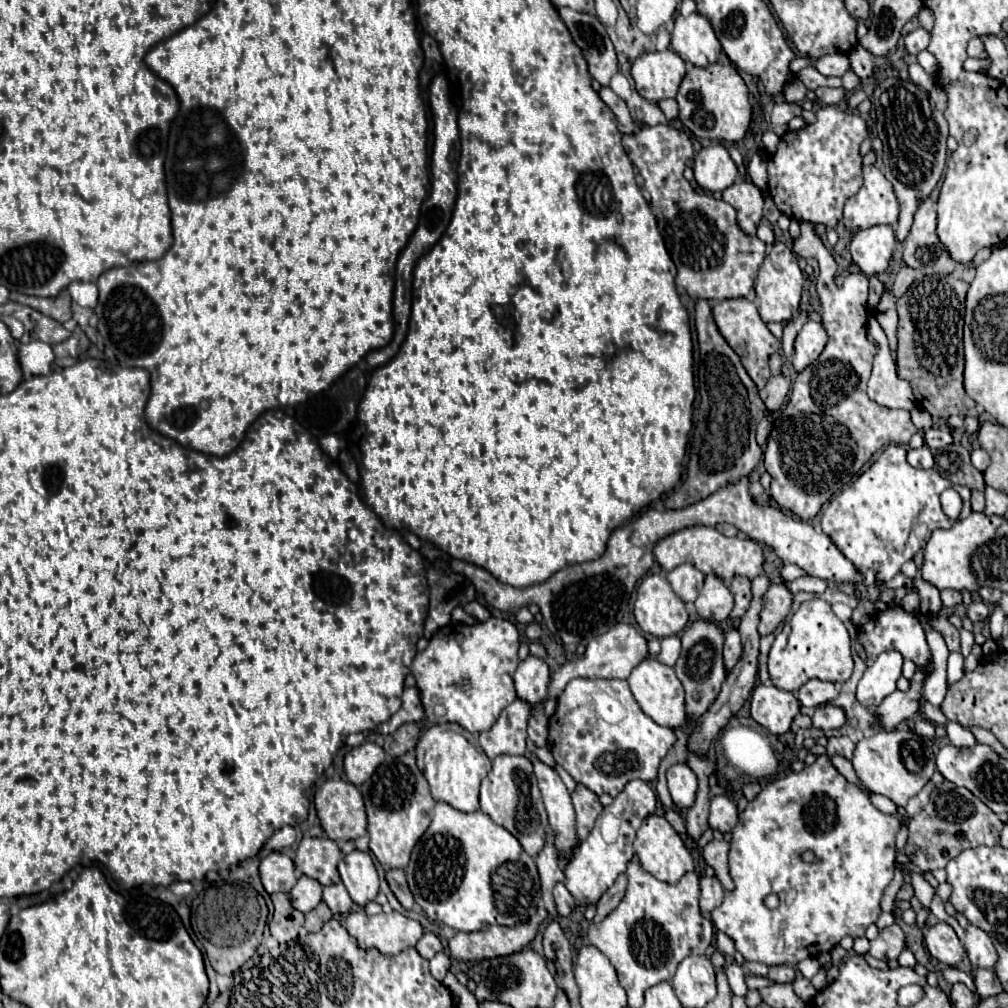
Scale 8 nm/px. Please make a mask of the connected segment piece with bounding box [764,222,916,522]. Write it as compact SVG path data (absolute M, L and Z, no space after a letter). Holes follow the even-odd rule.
M800 222L800 236L794 240L792 250L804 260L814 258L820 262L816 290L828 344L818 356L820 364L808 366L798 374L792 386L792 400L788 400L782 418L776 420L776 430L768 436L764 466L772 476L770 494L780 508L810 522L820 512L822 504L850 482L874 452L888 444L908 444L916 434L916 426L912 426L908 412L880 406L866 394L872 358L878 350L866 336L868 278L864 274L850 274L844 286L838 288L834 284L837 262L816 234L816 224L812 222ZM814 416L830 418L836 424L814 424Z

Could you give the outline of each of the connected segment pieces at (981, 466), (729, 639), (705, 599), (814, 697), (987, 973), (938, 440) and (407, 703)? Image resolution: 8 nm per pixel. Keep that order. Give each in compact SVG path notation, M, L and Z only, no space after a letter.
M976 448L976 450L972 450L972 466L974 466L976 470L984 472L984 470L988 468L988 462L990 462L990 458L988 458L988 452L984 452L982 448Z
M736 628L728 630L726 632L726 642L724 642L724 662L726 662L726 668L730 670L738 658L742 654L742 644L740 644L740 634Z
M708 574L704 580L704 588L696 598L696 610L700 618L710 622L724 622L732 612L734 598L728 586L714 574Z
M808 680L804 686L800 686L798 690L798 700L802 706L822 706L822 704L828 704L836 698L838 694L838 688L832 684L832 682L822 682L822 680Z
M978 968L974 972L974 984L976 984L976 992L980 994L980 998L990 998L1002 992L1002 984L996 978L994 970L986 970L986 968Z
M930 428L930 430L926 430L924 432L924 442L926 442L926 446L930 446L932 450L936 450L936 448L944 448L946 444L950 444L952 442L952 436L950 436L949 429L938 429L938 428Z
M416 686L406 688L402 694L402 706L396 714L392 714L384 724L378 726L380 734L392 734L404 722L420 722L424 718L424 708L420 700L420 690Z

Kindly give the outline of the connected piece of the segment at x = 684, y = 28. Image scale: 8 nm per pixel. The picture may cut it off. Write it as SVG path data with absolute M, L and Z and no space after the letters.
M692 12L690 16L676 16L670 48L694 66L708 66L716 62L722 50L712 24L700 12Z

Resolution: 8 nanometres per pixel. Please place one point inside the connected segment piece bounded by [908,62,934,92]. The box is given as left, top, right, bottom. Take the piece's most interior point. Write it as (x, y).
(917, 74)

